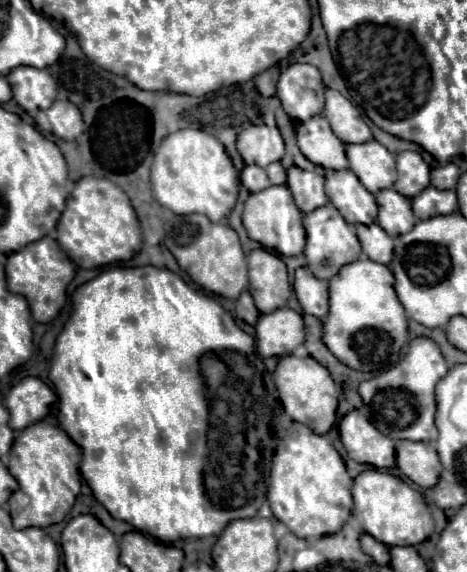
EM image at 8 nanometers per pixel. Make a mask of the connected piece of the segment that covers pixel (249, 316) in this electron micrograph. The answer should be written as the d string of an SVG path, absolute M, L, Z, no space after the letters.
M242 292L240 298L236 300L236 316L238 316L240 320L244 320L246 324L254 326L256 320L258 320L258 314L260 314L260 312L258 312L258 308L254 306L252 296L250 296L248 292Z

